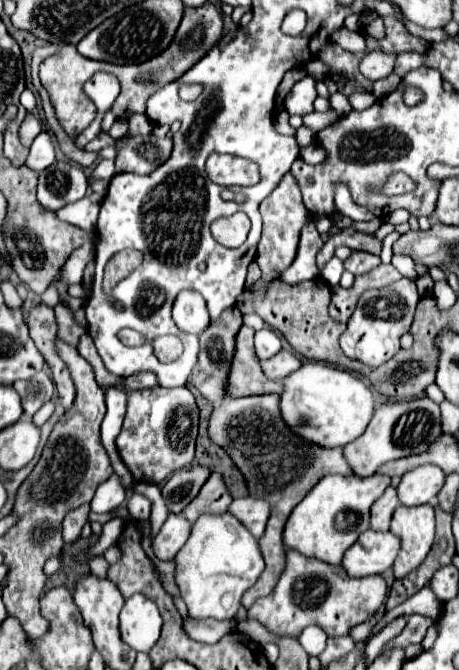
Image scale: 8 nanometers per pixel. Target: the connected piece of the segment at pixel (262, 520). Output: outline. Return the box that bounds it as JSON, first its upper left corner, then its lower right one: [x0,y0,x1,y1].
[228,497,272,539]

